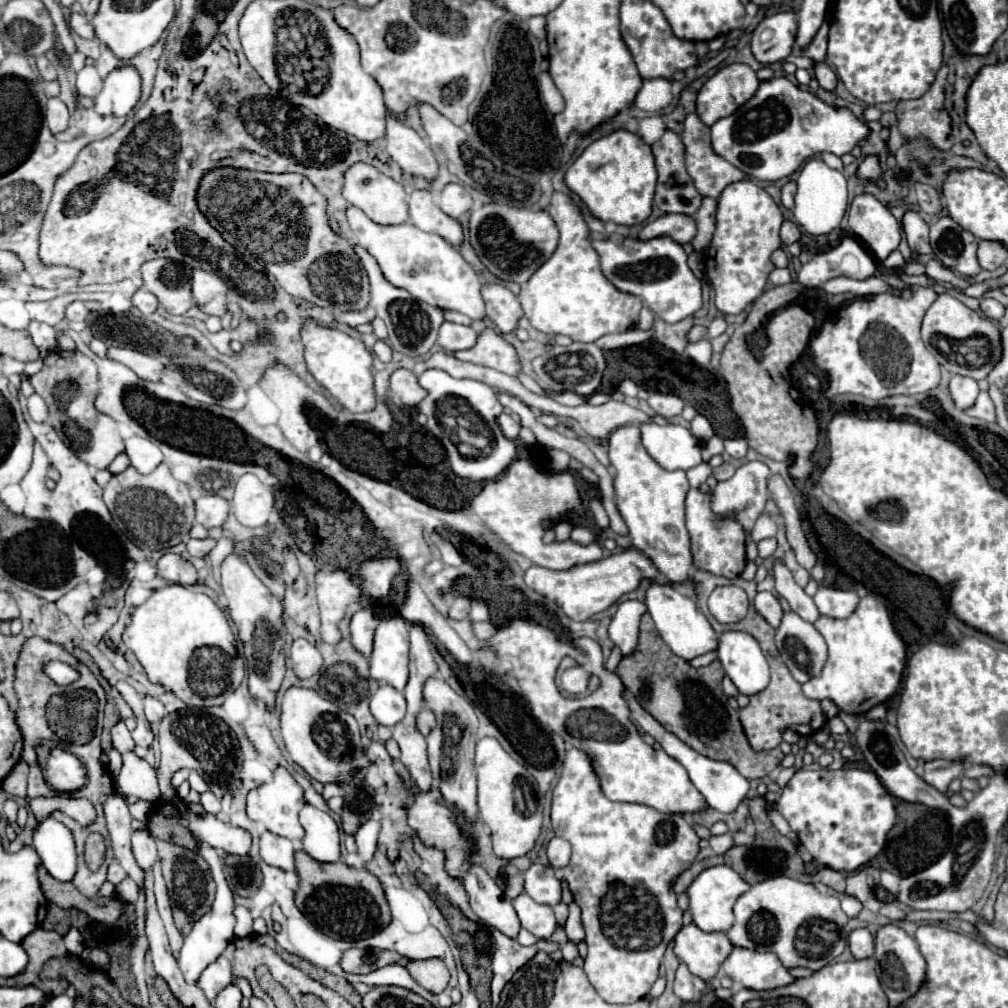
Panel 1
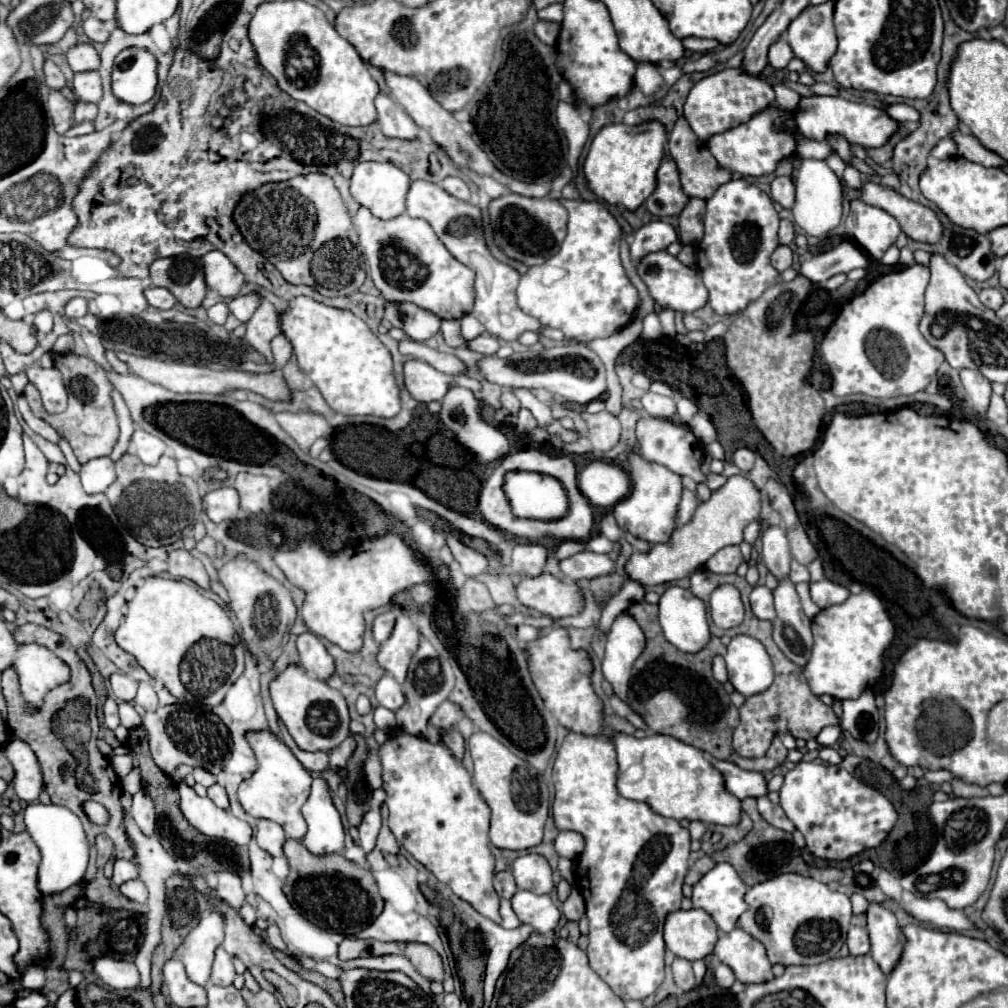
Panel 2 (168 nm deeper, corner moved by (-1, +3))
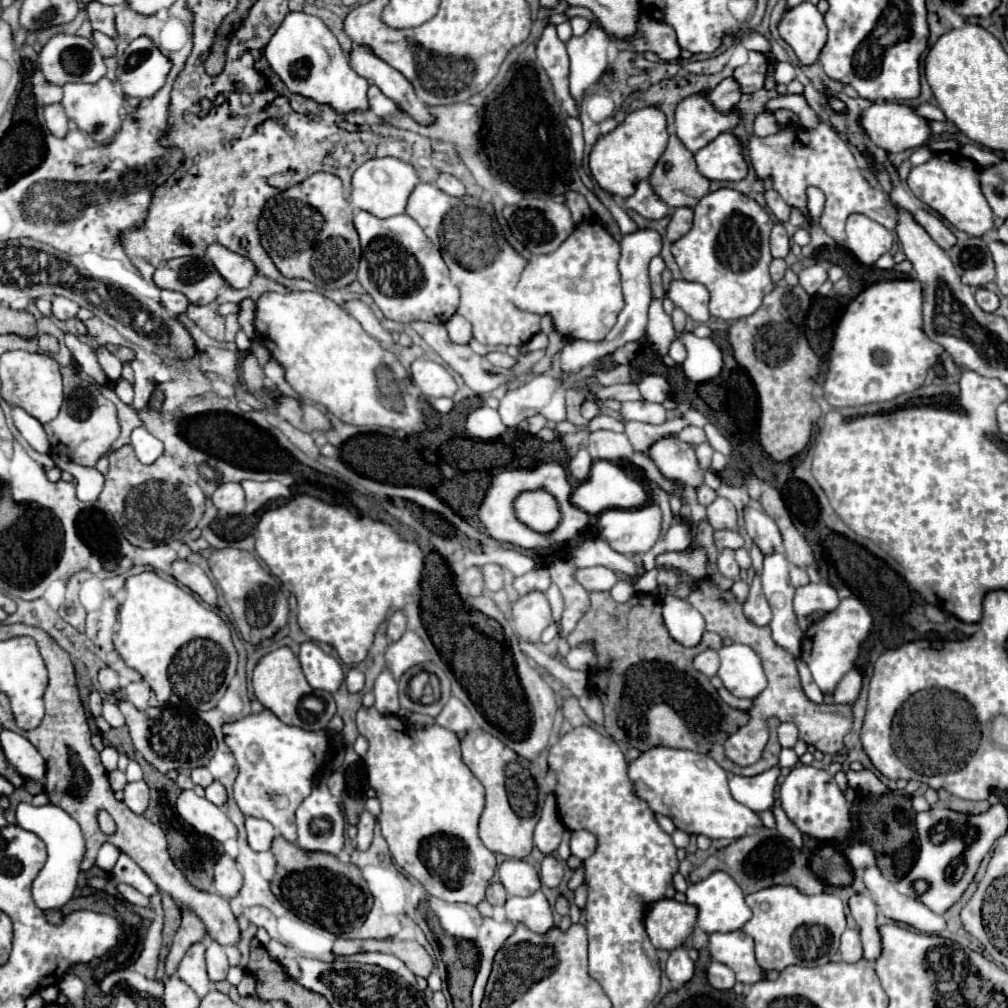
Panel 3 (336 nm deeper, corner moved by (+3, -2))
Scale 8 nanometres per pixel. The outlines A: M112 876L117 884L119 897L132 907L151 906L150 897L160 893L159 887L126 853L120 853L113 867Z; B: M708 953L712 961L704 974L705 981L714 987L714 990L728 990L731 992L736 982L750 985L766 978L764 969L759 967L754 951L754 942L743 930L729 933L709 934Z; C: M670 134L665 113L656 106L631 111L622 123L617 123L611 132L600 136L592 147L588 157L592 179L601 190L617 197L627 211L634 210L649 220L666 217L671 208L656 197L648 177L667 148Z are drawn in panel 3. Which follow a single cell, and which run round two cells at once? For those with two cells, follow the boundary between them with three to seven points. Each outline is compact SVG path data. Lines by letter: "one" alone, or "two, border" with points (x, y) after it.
A: two, border (117, 884), (119, 882), (129, 884), (149, 898)
B: two, border (712, 961), (716, 960), (726, 964), (732, 970), (736, 981)
C: two, border (647, 180), (643, 179), (631, 194), (619, 199)

